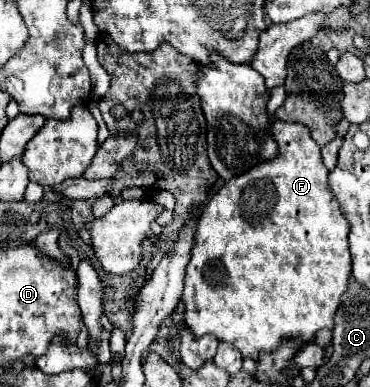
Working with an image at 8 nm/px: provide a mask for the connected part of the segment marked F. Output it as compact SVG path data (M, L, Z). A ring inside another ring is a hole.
M275 120L271 124L271 132L275 134L275 140L279 144L279 156L267 162L261 162L259 166L253 166L247 170L247 174L241 174L239 178L233 178L233 182L225 182L219 186L219 190L213 194L213 198L203 206L203 212L197 222L197 232L195 232L195 244L191 248L191 260L185 270L185 288L181 294L181 302L185 304L185 326L193 332L195 338L201 338L205 334L217 336L217 340L233 344L243 358L253 358L255 362L259 360L261 352L275 352L283 340L303 340L309 342L315 338L317 330L321 328L333 328L333 318L335 312L339 310L341 296L349 288L349 278L351 278L351 254L349 254L349 224L347 218L327 182L329 170L323 166L321 160L321 150L317 142L311 138L309 130L299 124L287 124Z

